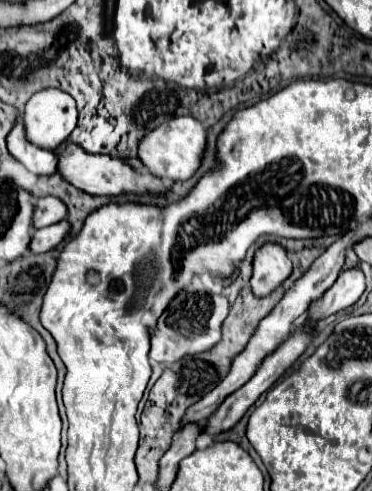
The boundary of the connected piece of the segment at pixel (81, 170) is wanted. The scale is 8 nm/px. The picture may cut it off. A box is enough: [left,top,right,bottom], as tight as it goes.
[53,140,169,196]

